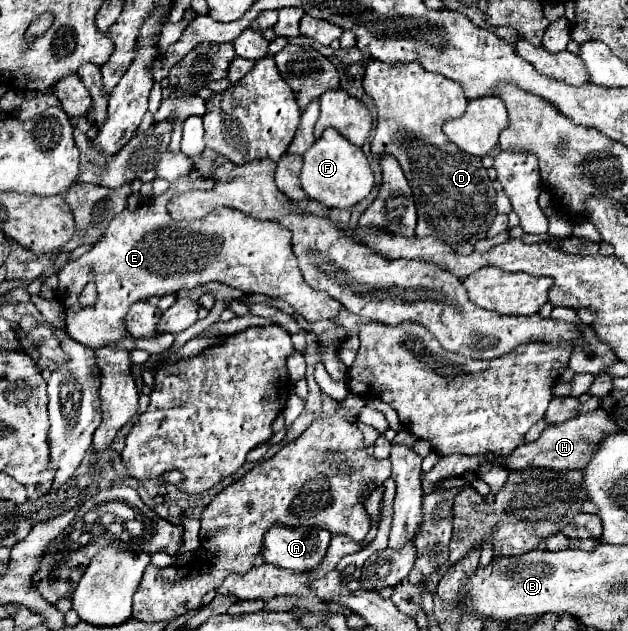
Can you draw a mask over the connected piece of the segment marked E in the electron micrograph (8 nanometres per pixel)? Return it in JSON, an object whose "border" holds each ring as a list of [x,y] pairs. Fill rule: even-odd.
{"border":[[[182,176],[178,178],[178,182],[170,184],[170,188],[160,194],[160,196],[152,196],[148,198],[136,212],[124,210],[120,212],[116,218],[112,218],[106,236],[94,244],[88,252],[84,252],[80,258],[70,260],[60,272],[58,272],[58,288],[56,288],[56,300],[64,306],[66,310],[66,332],[70,334],[70,338],[74,338],[76,342],[90,346],[90,348],[100,348],[106,346],[110,342],[120,340],[126,334],[126,326],[124,326],[124,316],[130,308],[130,304],[146,300],[150,296],[166,296],[166,294],[176,294],[182,288],[196,288],[202,286],[206,282],[218,280],[222,284],[228,284],[232,288],[238,288],[246,294],[258,292],[264,296],[276,296],[282,298],[284,302],[288,302],[290,306],[294,306],[294,310],[298,314],[302,314],[308,322],[316,322],[316,320],[324,320],[324,318],[336,318],[342,310],[342,304],[334,298],[330,298],[324,292],[316,292],[312,290],[298,268],[298,260],[292,252],[292,232],[288,232],[284,226],[274,224],[274,220],[256,220],[236,208],[216,208],[212,214],[204,216],[202,220],[196,222],[176,222],[170,218],[166,204],[168,200],[178,194],[178,192],[186,192],[186,190],[210,190],[212,188],[212,180],[210,178],[194,178],[194,176]],[[94,282],[98,288],[98,300],[94,306],[90,308],[80,308],[78,304],[78,296],[82,292],[82,288]]]}

